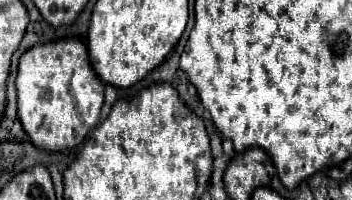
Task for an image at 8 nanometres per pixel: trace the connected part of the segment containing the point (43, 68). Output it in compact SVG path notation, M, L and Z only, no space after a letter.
M62 39L28 49L20 57L16 91L20 123L38 149L64 151L82 145L100 121L104 83L92 71L88 49L80 39Z

